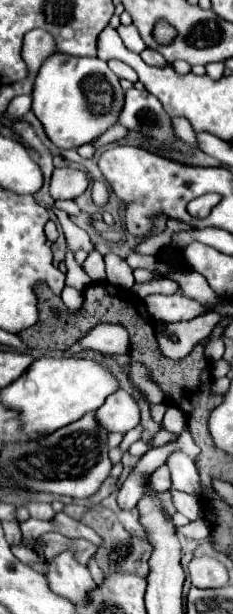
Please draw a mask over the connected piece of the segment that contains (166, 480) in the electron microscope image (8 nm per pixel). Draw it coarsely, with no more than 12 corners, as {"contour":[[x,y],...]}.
{"contour":[[167,465],[155,471],[151,485],[157,493],[171,489]]}

